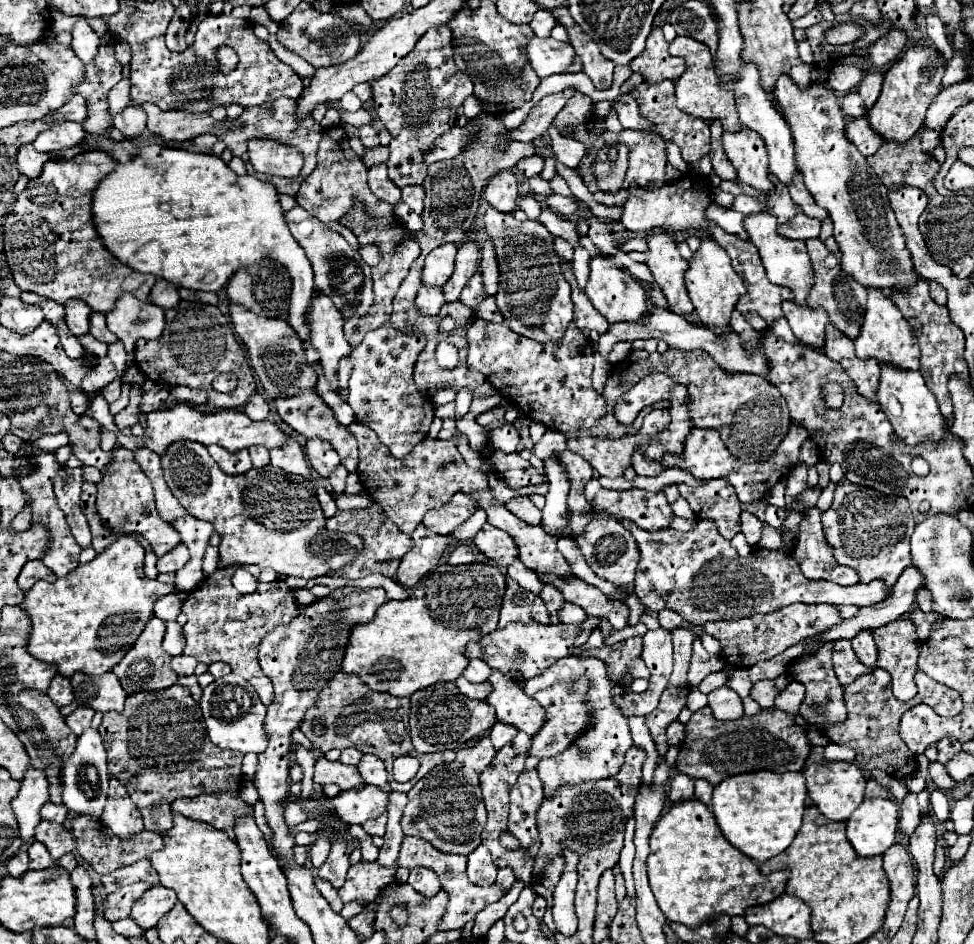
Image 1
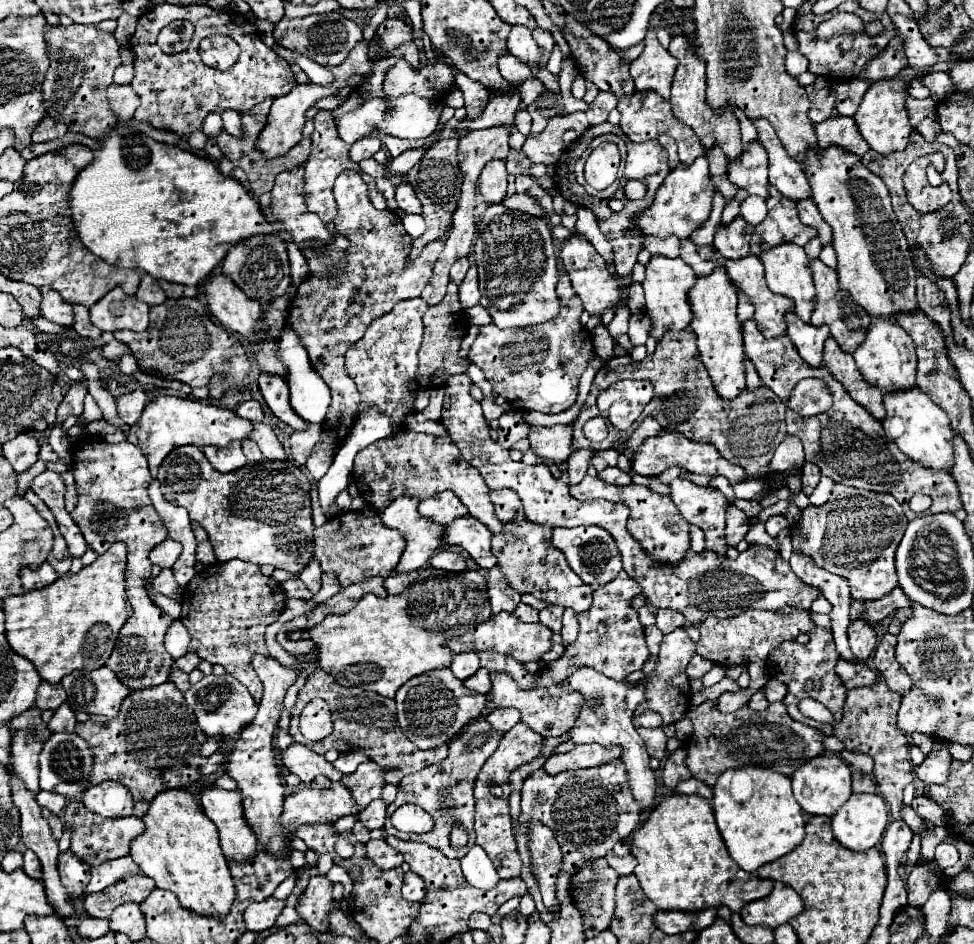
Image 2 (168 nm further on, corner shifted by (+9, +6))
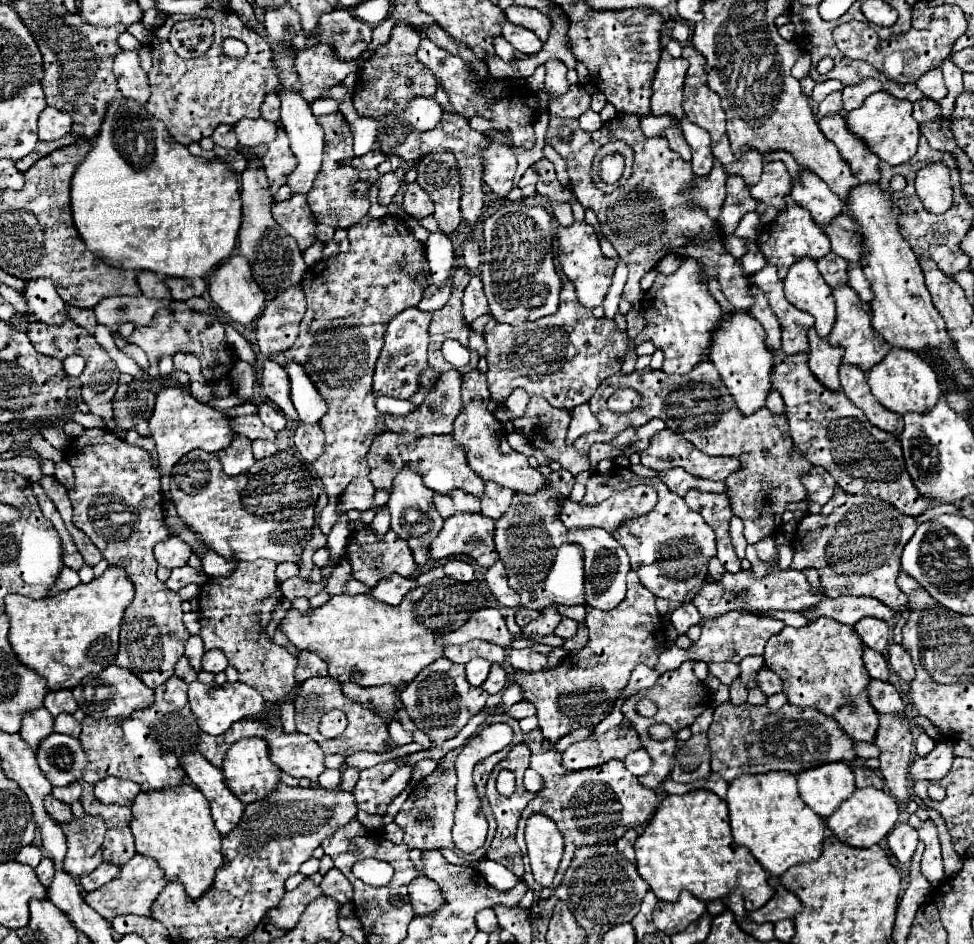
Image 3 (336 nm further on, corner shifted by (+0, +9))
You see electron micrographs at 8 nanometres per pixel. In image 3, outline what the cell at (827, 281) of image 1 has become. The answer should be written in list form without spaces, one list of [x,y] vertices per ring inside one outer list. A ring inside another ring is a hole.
[[[841,284],[841,286],[833,288],[833,296],[835,296],[835,302],[837,302],[837,318],[835,318],[833,330],[827,336],[827,340],[831,340],[833,346],[845,348],[845,356],[843,356],[845,362],[857,364],[859,368],[863,368],[867,372],[867,370],[871,370],[871,366],[875,366],[875,362],[885,358],[885,354],[891,346],[877,334],[877,330],[873,330],[871,312],[867,310],[867,304],[861,302],[859,294],[851,286]]]

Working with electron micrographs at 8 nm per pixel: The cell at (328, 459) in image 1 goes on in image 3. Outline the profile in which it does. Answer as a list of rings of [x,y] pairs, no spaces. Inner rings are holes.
[[[319,424],[297,426],[293,440],[295,440],[295,448],[299,450],[299,454],[309,462],[313,462],[315,458],[319,458],[319,454],[323,454],[325,438],[323,438],[323,430]]]

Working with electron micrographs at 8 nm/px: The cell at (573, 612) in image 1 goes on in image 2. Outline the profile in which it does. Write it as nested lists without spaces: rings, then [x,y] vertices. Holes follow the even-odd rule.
[[[566,609],[564,611],[564,627],[562,627],[562,645],[570,645],[576,641],[578,637],[578,619],[576,619],[576,611]]]

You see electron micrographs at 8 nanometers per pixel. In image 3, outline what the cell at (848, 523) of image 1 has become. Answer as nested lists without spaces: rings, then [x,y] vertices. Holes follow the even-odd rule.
[[[851,494],[847,502],[829,516],[807,514],[799,522],[793,538],[795,556],[791,568],[817,568],[827,598],[837,598],[841,594],[871,596],[893,610],[901,610],[907,604],[907,596],[897,586],[897,576],[901,572],[899,558],[915,528],[917,520],[913,516],[897,514],[887,502]]]

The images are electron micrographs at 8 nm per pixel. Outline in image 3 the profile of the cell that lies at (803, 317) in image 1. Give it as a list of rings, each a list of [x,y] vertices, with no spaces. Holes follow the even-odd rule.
[[[809,328],[809,368],[811,372],[831,390],[839,390],[837,368],[843,358],[841,346],[831,346],[825,338],[821,338],[815,328]]]

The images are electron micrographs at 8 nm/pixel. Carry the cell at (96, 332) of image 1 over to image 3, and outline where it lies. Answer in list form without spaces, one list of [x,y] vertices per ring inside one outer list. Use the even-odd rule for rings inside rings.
[[[69,306],[67,312],[69,312],[69,316],[71,316],[71,320],[73,320],[75,324],[83,326],[89,334],[95,332],[95,328],[97,328],[97,320],[95,320],[93,310],[89,310],[89,308],[75,308],[75,306]]]

